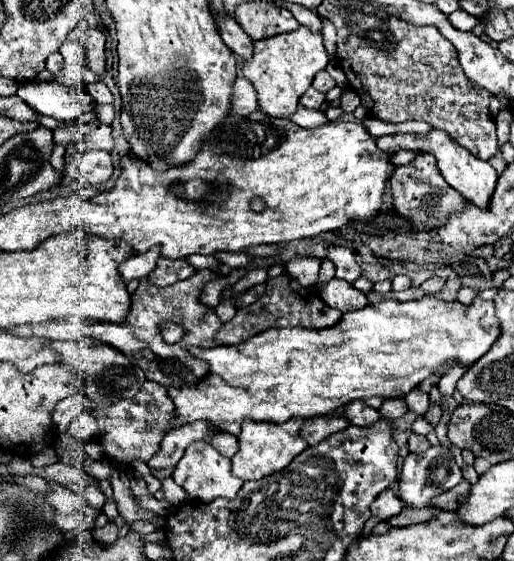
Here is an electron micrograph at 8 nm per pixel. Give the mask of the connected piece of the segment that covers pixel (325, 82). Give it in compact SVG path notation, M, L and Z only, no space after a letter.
M325 70L319 72L319 74L315 76L315 80L313 80L313 88L319 90L319 92L329 92L333 86L335 86L335 80L333 80Z

